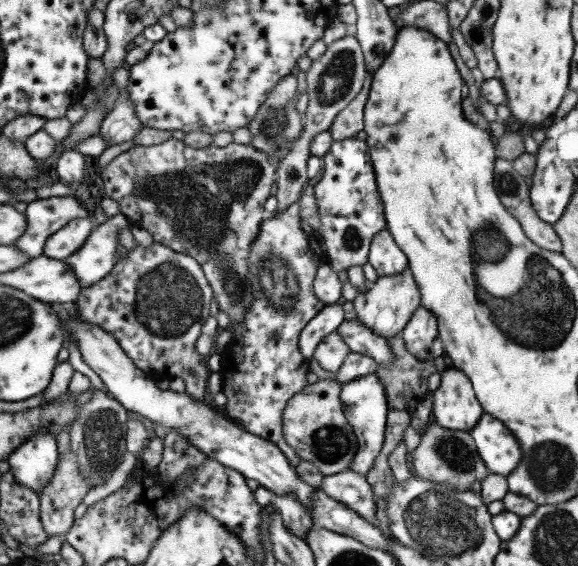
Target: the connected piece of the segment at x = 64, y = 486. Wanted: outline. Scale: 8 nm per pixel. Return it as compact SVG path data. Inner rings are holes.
M67 450L65 453L58 455L54 473L50 476L50 482L46 482L46 486L42 486L42 490L37 495L39 499L40 525L46 532L47 538L52 538L55 535L65 537L74 520L74 508L82 501L82 497L86 495L89 489L92 489L92 484L84 482L84 478L78 474L76 452Z

